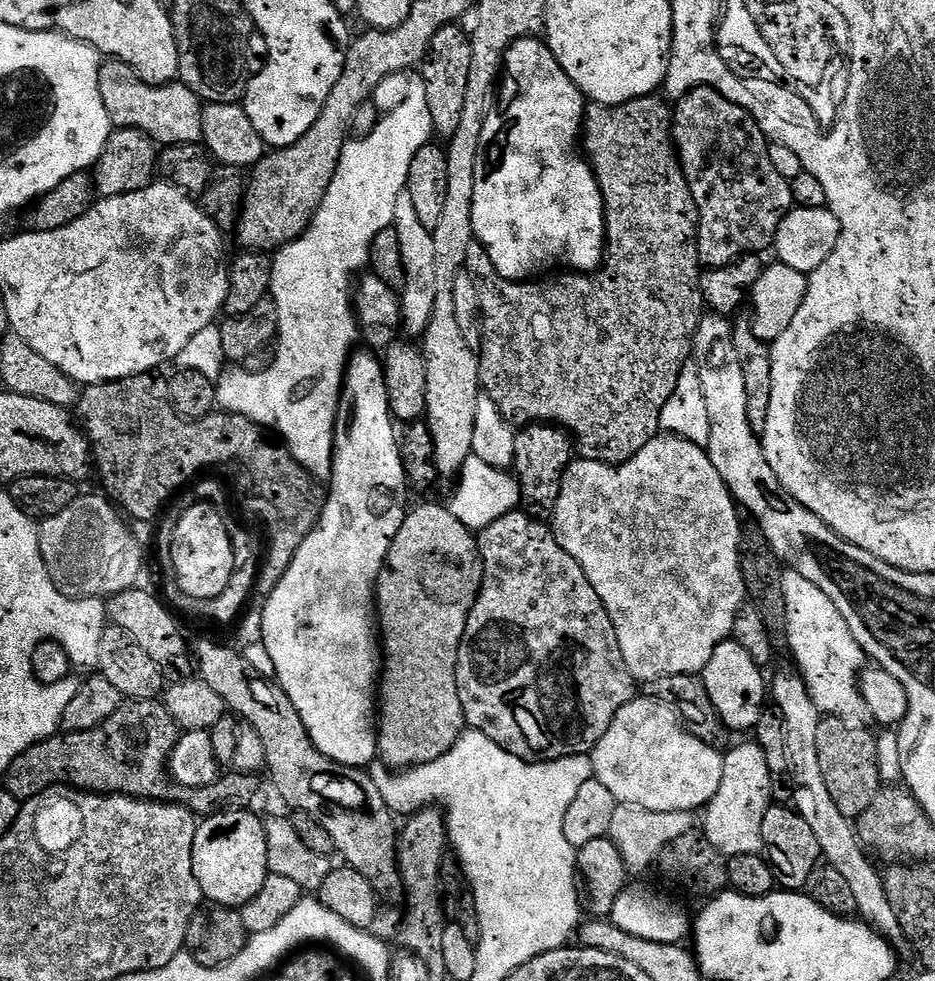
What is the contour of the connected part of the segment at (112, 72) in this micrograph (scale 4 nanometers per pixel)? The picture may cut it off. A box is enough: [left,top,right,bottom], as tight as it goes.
[98,58,204,146]

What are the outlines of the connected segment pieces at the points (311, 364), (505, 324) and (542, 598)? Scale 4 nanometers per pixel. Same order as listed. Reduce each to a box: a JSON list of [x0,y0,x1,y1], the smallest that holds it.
[[215,78,433,482],[464,94,706,464],[458,510,638,762]]

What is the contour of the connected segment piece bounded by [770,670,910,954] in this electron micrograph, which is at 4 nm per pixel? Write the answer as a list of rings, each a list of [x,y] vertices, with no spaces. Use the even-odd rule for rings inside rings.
[[[796,670],[780,672],[770,680],[770,696],[775,707],[780,709],[786,726],[786,758],[792,771],[792,798],[797,812],[806,818],[810,830],[814,830],[814,838],[818,838],[820,855],[838,874],[843,874],[854,894],[854,902],[859,919],[868,924],[880,936],[883,936],[897,953],[909,951],[910,945],[904,939],[904,931],[898,922],[898,914],[894,914],[894,906],[890,906],[890,898],[886,898],[886,886],[883,875],[871,864],[853,821],[834,806],[834,798],[830,798],[830,790],[826,790],[826,778],[822,778],[822,765],[818,762],[818,726],[822,715],[817,711],[810,694],[804,685],[803,678]]]

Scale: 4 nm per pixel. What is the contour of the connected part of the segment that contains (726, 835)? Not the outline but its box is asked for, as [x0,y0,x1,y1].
[702,742,774,858]

